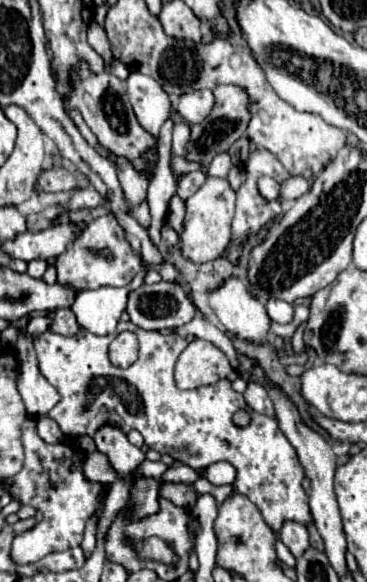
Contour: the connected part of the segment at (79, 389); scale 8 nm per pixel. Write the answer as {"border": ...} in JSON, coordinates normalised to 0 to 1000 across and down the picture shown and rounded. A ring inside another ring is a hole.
{"border":[[[327,552],[316,569],[305,576],[251,576],[234,565],[218,565],[202,579],[174,579],[147,569],[125,569],[104,579],[93,579],[98,593],[98,610],[104,610],[104,627],[114,644],[158,668],[163,675],[163,692],[136,706],[136,716],[163,730],[169,744],[180,751],[256,751],[267,737],[283,730],[305,730],[332,737],[338,744],[354,744],[360,737],[381,741],[398,765],[431,778],[452,778],[469,789],[490,792],[496,799],[523,802],[529,809],[550,809],[556,802],[589,796],[589,792],[621,792],[643,802],[643,826],[638,826],[638,851],[670,851],[714,881],[719,895],[763,912],[774,895],[812,895],[812,899],[850,899],[850,885],[839,875],[839,851],[823,840],[823,823],[828,809],[823,799],[812,806],[812,782],[790,758],[774,751],[774,744],[757,737],[757,727],[747,716],[687,710],[687,723],[676,734],[643,734],[632,727],[632,713],[649,703],[670,699],[670,689],[654,675],[632,668],[632,658],[616,651],[616,658],[583,658],[567,665],[540,665],[523,672],[496,672],[480,665],[474,655],[474,627],[485,610],[507,600],[512,586],[463,572],[441,576],[431,569],[392,569],[371,562],[354,552]],[[332,569],[360,569],[376,579],[381,589],[381,610],[371,624],[349,634],[322,634],[294,620],[294,593],[300,586],[332,572]]]}

